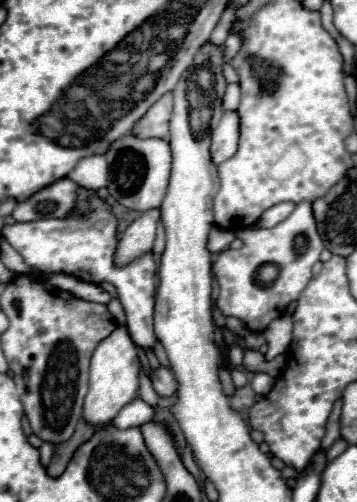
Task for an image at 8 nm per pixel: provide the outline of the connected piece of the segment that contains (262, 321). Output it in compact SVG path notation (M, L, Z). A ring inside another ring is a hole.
M301 202L295 210L273 228L257 228L243 230L243 248L239 250L223 250L215 260L215 278L219 282L217 306L225 316L241 318L251 330L265 330L271 320L285 314L289 302L297 300L299 294L311 280L311 268L319 260L323 250L323 240L317 232L317 222L313 216L311 202ZM303 234L305 244L301 248L295 246L295 238ZM263 264L275 264L279 274L273 282L265 284L259 278L259 268Z

